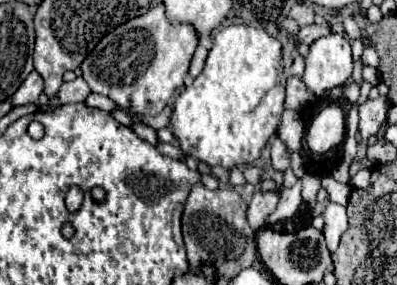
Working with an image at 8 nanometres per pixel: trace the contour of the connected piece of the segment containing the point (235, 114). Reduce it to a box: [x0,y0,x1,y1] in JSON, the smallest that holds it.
[171,24,287,168]

